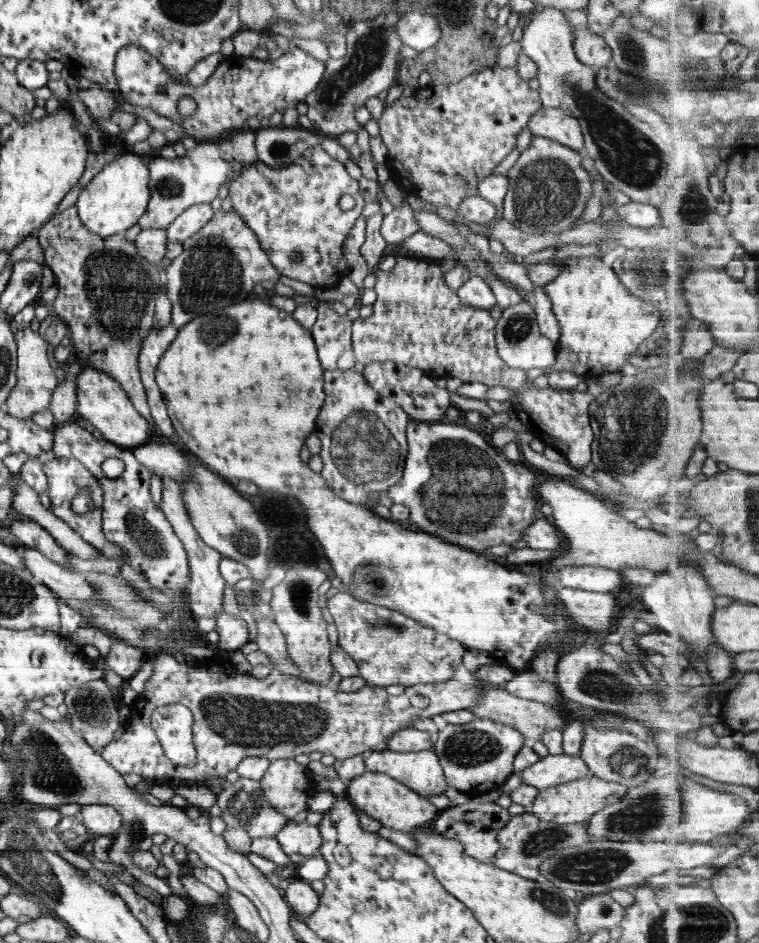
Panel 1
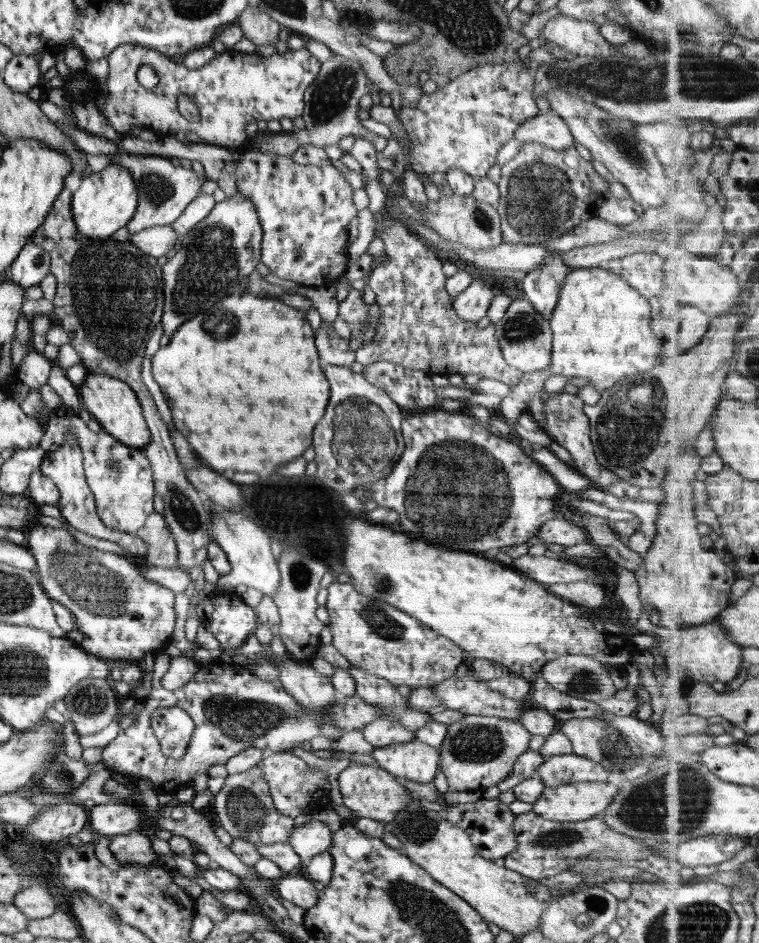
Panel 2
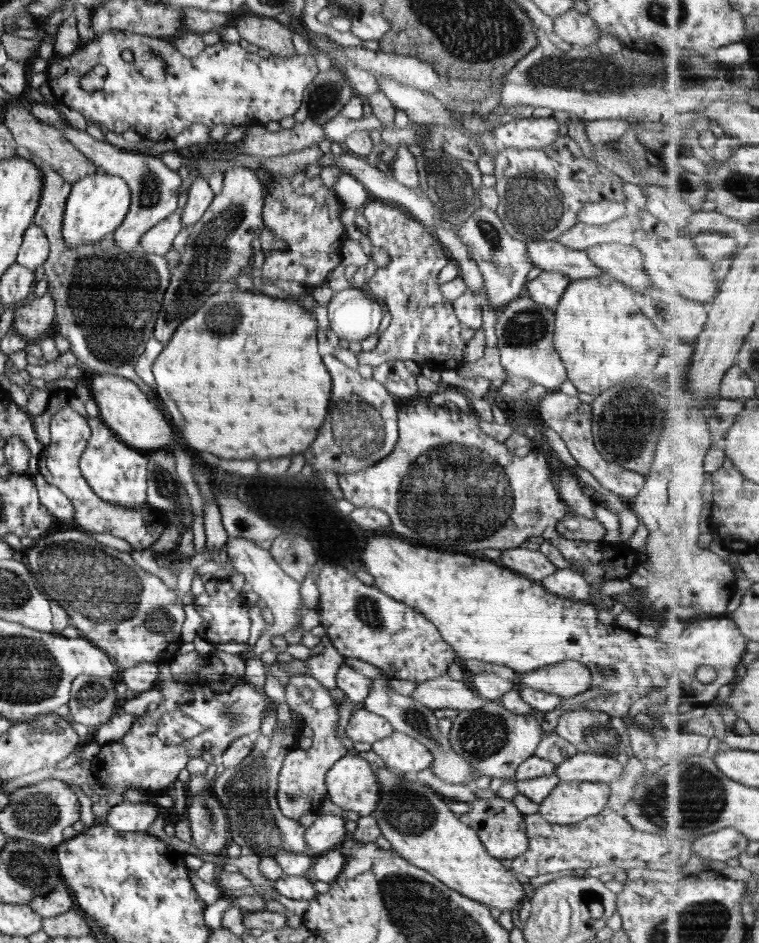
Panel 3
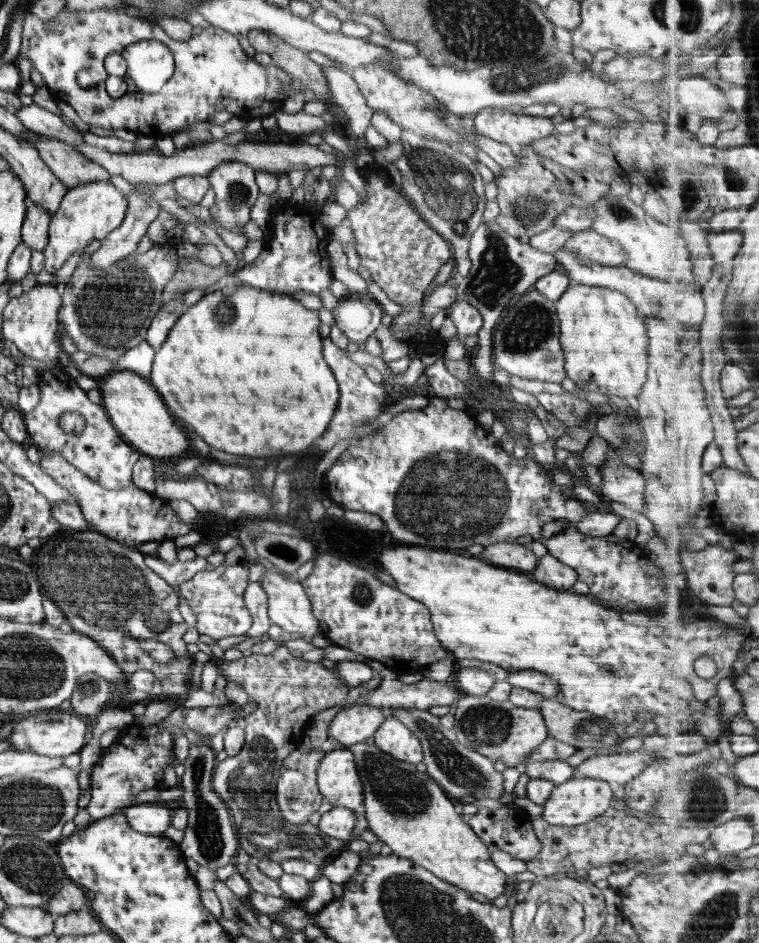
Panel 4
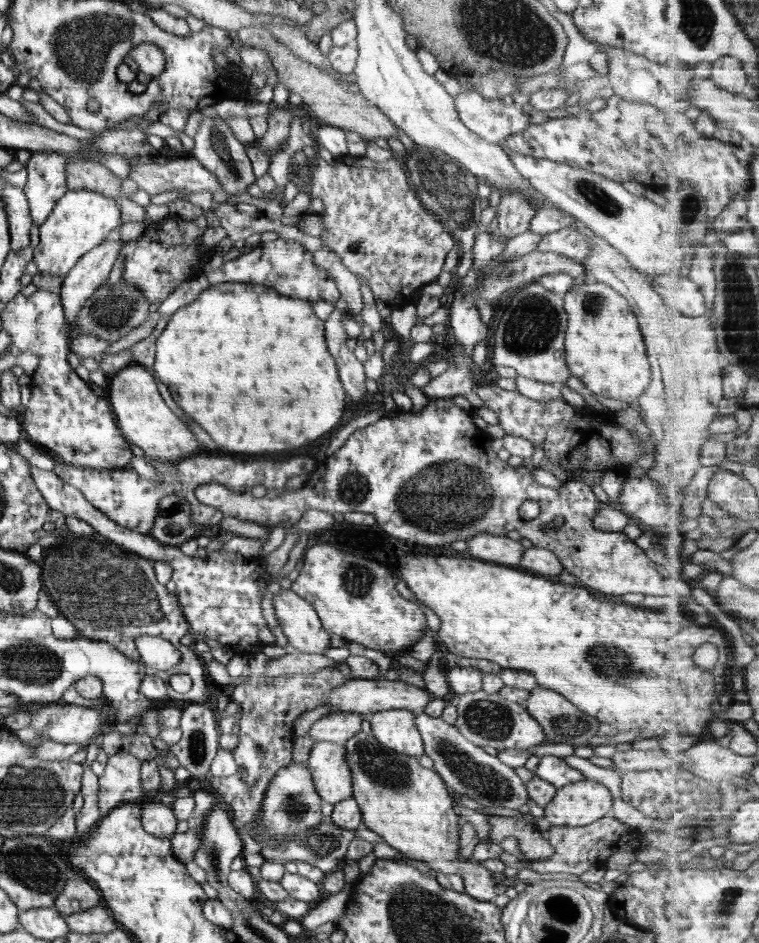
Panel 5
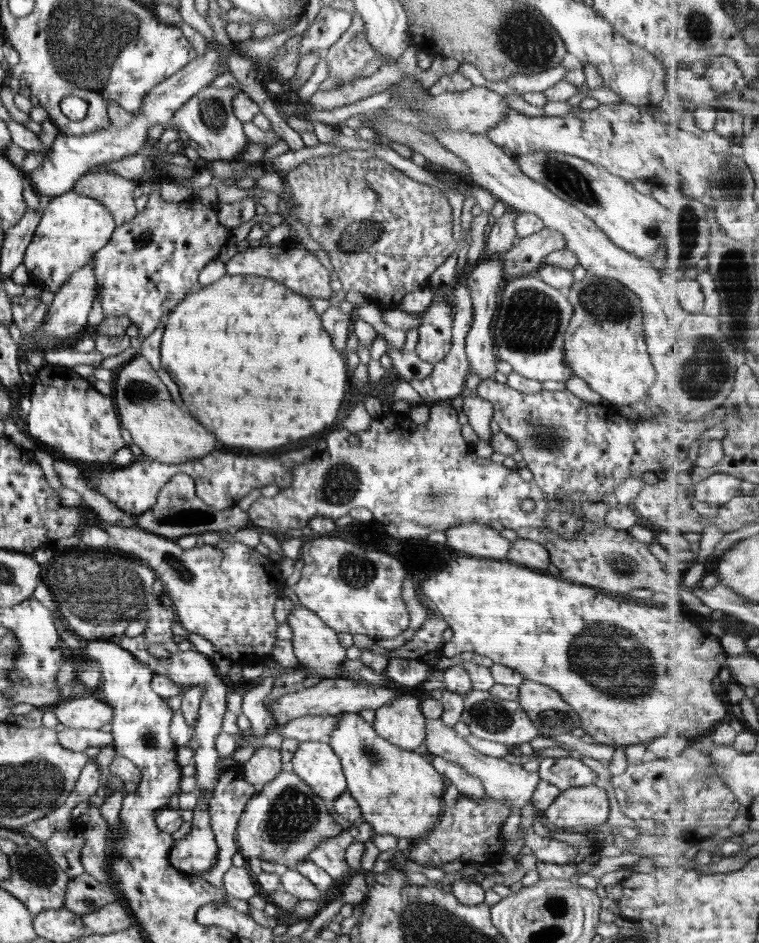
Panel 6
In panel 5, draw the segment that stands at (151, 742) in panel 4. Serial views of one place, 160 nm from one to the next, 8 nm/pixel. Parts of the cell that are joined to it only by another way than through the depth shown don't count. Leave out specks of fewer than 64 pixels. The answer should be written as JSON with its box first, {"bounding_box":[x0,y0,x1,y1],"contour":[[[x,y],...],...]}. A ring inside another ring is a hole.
{"bounding_box":[98,750,144,817],"contour":[[[119,750],[111,756],[99,778],[98,802],[105,817],[113,808],[142,799],[140,766],[144,760]]]}

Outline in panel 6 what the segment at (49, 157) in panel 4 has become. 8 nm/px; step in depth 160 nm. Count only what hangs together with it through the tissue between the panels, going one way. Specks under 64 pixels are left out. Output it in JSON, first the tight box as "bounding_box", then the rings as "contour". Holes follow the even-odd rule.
{"bounding_box":[72,171,138,226],"contour":[[[105,171],[87,172],[72,190],[100,201],[111,213],[116,226],[130,222],[137,213],[133,192],[138,183]]]}

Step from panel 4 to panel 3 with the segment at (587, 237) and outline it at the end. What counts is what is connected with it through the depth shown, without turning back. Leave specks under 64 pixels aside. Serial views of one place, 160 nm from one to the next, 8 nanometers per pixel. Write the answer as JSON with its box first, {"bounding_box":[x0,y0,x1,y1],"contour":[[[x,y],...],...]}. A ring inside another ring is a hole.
{"bounding_box":[586,242,654,292],"contour":[[[611,242],[597,244],[586,251],[590,260],[604,273],[626,286],[632,286],[636,292],[644,292],[648,286],[654,286],[642,266],[644,254],[636,247]]]}

